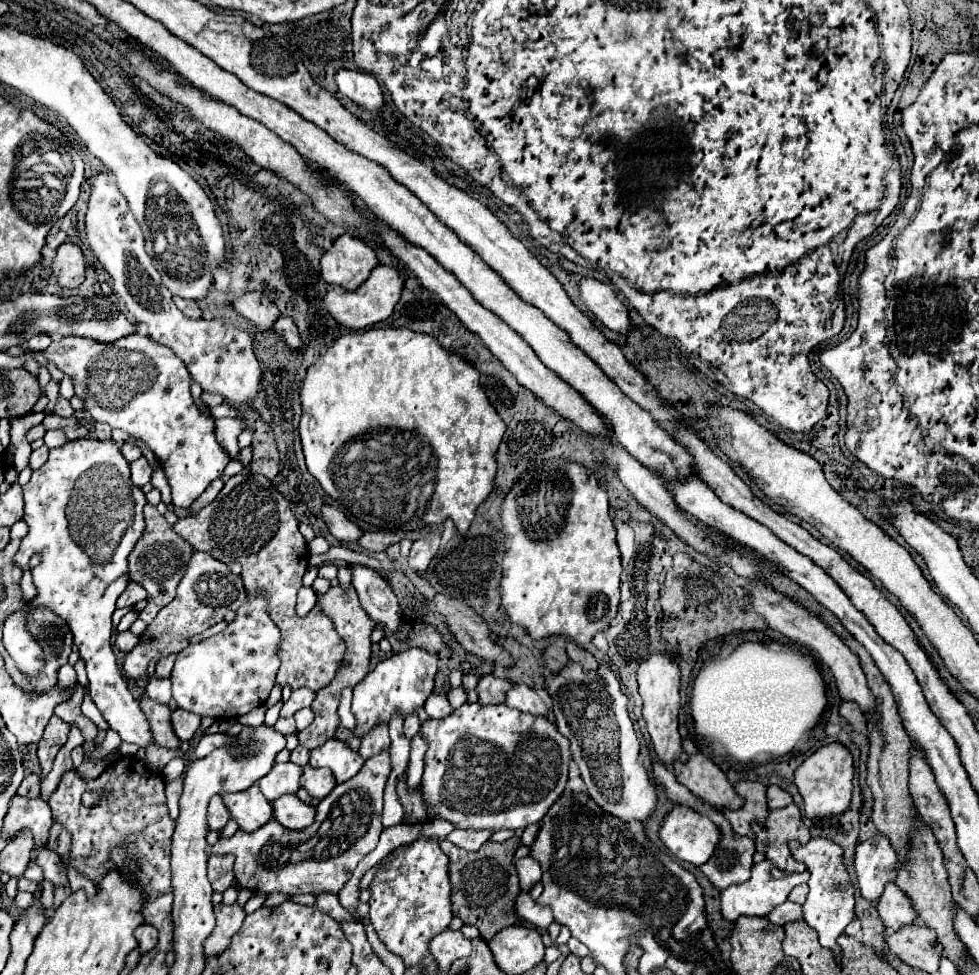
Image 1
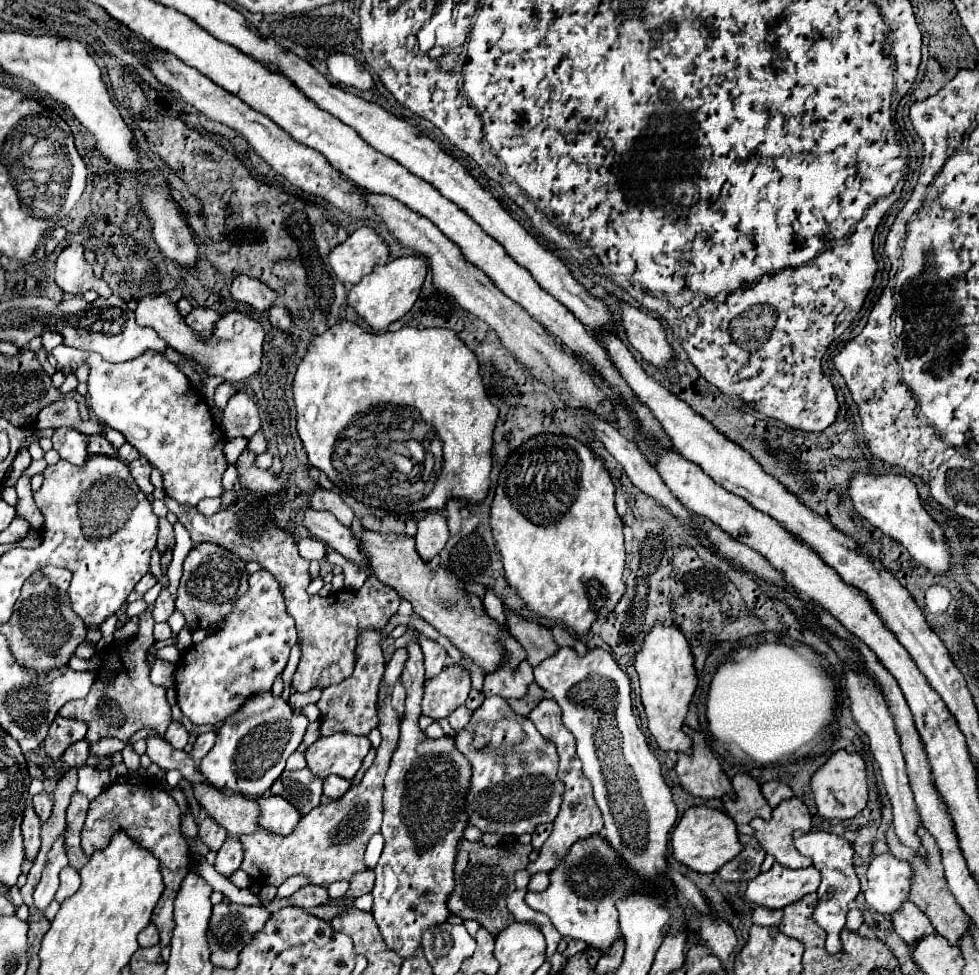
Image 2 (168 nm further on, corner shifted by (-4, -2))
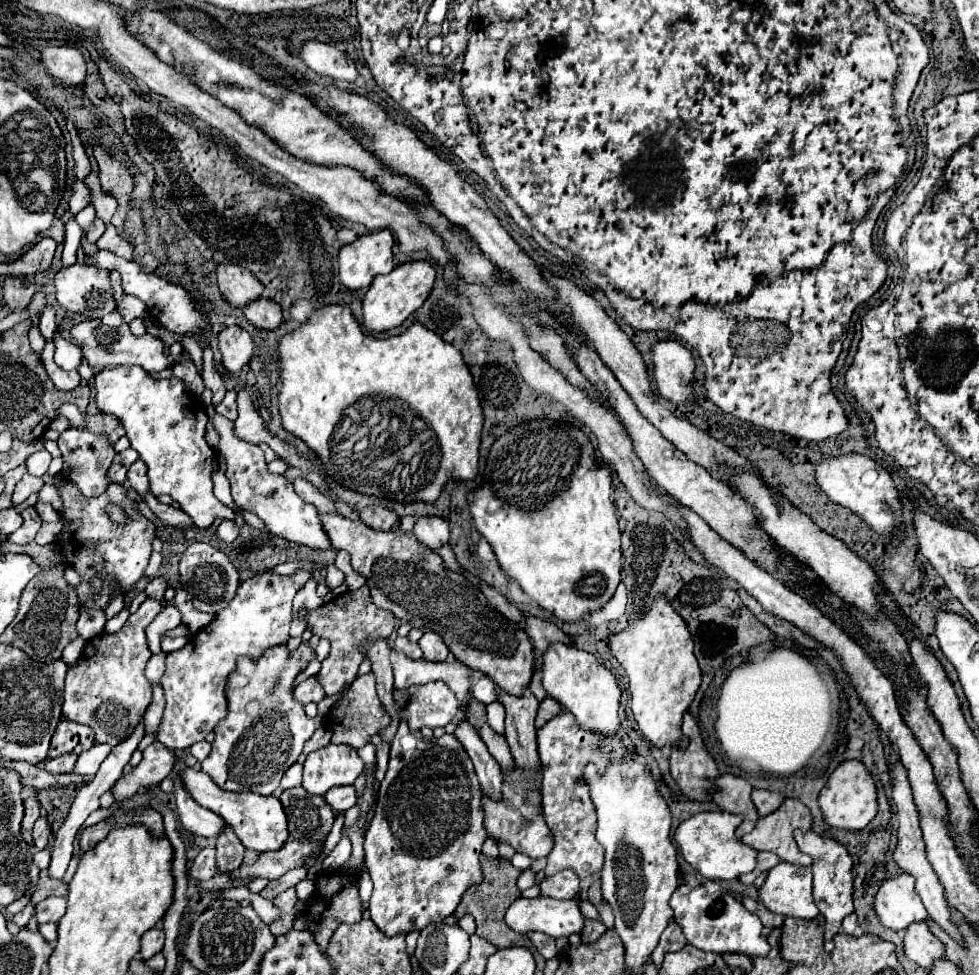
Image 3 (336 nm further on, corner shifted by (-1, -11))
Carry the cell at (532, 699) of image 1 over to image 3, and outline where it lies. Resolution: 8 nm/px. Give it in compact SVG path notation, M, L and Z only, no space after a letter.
M561 712L537 730L537 746L543 764L543 814L547 826L553 830L555 836L555 846L547 856L545 876L553 876L569 868L575 870L579 878L587 878L589 874L601 870L603 848L595 840L597 818L595 818L595 806L589 798L589 788L581 780L583 766L589 760L605 764L609 752L619 756L629 744L621 742L621 738L617 742L617 738L611 740L607 736L601 738L599 734L591 734L579 728L569 712Z

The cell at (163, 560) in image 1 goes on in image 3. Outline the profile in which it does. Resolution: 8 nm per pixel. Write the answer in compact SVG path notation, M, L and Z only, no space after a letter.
M165 608L161 610L161 614L157 614L157 618L147 626L145 634L147 634L147 644L149 644L149 650L153 654L161 652L161 636L167 632L167 630L173 630L181 624L181 614L175 610L175 608Z

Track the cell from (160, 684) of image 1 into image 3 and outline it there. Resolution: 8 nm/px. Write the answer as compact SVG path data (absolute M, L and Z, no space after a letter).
M159 652L155 656L151 656L151 660L147 662L147 668L145 668L145 678L151 682L151 684L161 684L161 678L165 674L165 652Z

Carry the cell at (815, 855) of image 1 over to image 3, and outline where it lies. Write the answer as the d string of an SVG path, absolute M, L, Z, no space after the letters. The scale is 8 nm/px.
M795 832L795 842L803 854L809 854L813 858L813 898L819 912L825 916L825 952L831 952L833 936L839 934L843 918L853 912L853 860L845 846L831 838L821 838L815 832Z

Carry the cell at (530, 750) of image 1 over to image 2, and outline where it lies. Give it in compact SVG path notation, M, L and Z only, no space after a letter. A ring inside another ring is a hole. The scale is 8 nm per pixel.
M486 697L482 707L474 711L468 727L456 735L456 747L472 763L474 775L472 789L468 791L468 817L480 831L522 835L534 833L538 825L556 819L562 793L560 779L556 777L556 747L538 733L528 717L518 717L504 697ZM502 745L514 745L514 765L500 763L502 757L498 753L502 753Z

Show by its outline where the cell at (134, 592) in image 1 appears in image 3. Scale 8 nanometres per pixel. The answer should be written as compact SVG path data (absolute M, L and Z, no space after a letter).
M163 576L153 578L153 580L145 586L145 594L147 594L147 598L163 598L163 594L165 594L165 586L167 586L167 578L163 578Z

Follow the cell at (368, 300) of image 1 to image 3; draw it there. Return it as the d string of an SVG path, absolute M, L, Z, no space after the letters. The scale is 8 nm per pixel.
M413 260L393 268L385 276L373 278L369 290L363 296L363 324L373 334L383 334L401 326L409 314L413 314L429 296L435 282L435 268L427 260Z

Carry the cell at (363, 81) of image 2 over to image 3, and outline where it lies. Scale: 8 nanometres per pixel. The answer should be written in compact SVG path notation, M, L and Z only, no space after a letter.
M309 40L303 50L301 50L303 62L315 70L319 76L331 78L335 82L349 82L353 84L357 80L357 68L355 64L337 48L317 42L317 40Z

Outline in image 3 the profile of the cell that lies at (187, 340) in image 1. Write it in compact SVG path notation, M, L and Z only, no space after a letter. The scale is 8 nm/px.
M227 326L225 330L219 332L219 352L221 352L221 364L223 368L235 376L239 374L245 366L251 364L253 352L255 352L255 342L247 330L241 326Z

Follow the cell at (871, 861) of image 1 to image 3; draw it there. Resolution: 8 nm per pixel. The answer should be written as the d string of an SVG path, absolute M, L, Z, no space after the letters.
M905 872L887 876L881 882L875 894L873 910L891 930L905 930L909 924L921 922L927 916L927 910L915 890L913 876Z

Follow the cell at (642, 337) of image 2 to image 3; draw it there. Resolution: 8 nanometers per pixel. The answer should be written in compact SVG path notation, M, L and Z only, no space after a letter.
M657 340L651 346L653 376L659 396L671 402L683 402L691 398L689 384L693 382L693 358L687 348L677 340Z

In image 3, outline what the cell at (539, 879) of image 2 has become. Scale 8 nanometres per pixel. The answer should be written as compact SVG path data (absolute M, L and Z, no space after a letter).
M563 870L551 878L545 878L539 884L539 888L541 888L541 896L551 896L551 898L561 898L561 900L573 898L575 894L581 892L579 878L573 870Z

